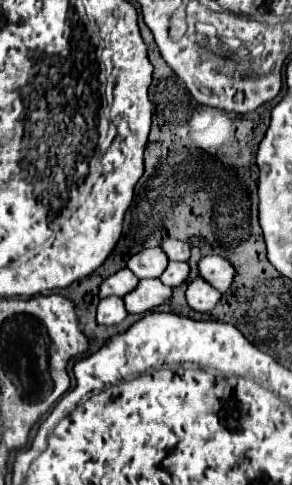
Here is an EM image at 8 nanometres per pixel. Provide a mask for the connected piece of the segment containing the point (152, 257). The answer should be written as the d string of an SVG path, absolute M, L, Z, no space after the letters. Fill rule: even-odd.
M160 247L140 251L138 255L134 255L134 257L128 261L128 269L130 269L136 277L140 277L140 279L160 277L166 267L168 267L168 255L166 255Z

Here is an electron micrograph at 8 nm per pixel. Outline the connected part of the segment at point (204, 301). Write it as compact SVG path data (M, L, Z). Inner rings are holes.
M196 277L194 281L188 283L188 291L186 291L186 299L188 305L194 311L210 311L216 307L216 303L222 299L222 293L218 289L214 289L208 281L204 281L202 277Z

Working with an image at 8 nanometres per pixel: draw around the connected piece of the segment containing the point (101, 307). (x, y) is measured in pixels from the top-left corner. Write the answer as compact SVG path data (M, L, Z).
M118 297L100 299L98 303L98 323L102 325L120 325L128 317L128 311L124 307L124 301Z

